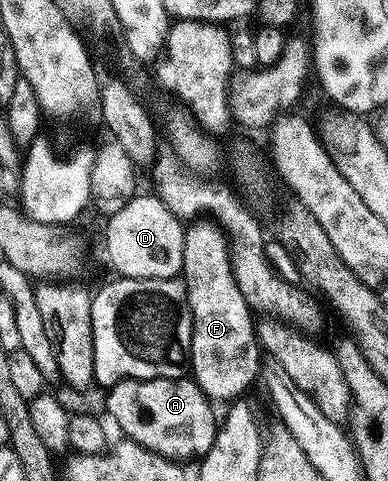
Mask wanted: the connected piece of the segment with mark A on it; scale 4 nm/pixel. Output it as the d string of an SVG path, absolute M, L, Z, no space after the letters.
M170 376L138 381L127 381L108 390L107 409L124 432L128 440L151 450L172 461L184 461L193 455L202 458L212 448L218 432L212 402L200 391L199 385L192 379L171 379Z

